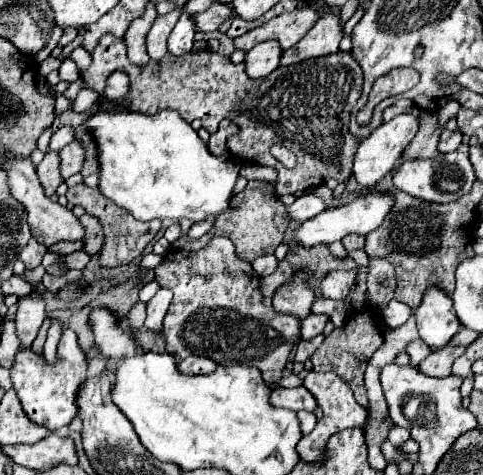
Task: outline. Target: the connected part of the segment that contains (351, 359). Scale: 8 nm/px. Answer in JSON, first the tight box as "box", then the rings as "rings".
{"box":[311,309,383,409],"rings":[[[365,309],[361,313],[353,313],[347,323],[339,329],[335,329],[325,341],[323,345],[317,349],[317,353],[311,357],[313,361],[313,369],[333,369],[339,377],[343,377],[349,387],[355,393],[355,399],[359,405],[363,405],[365,409],[369,409],[369,399],[367,399],[367,391],[365,391],[365,383],[363,383],[363,373],[365,373],[365,365],[371,359],[371,355],[381,347],[383,343],[383,333],[381,333],[381,317],[375,309]]]}

